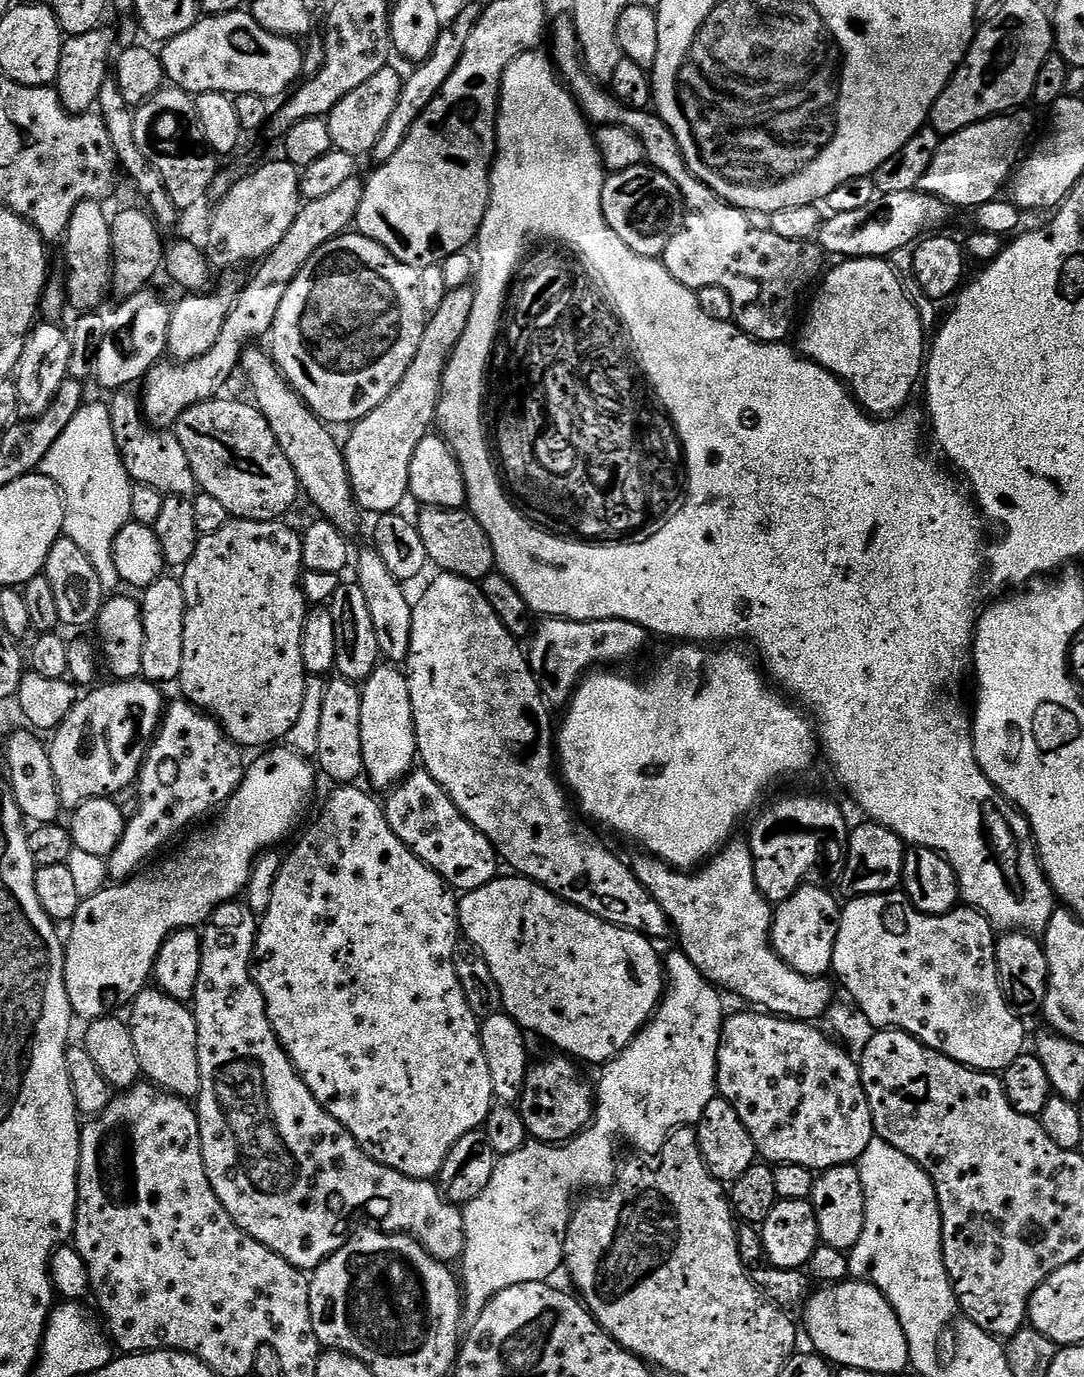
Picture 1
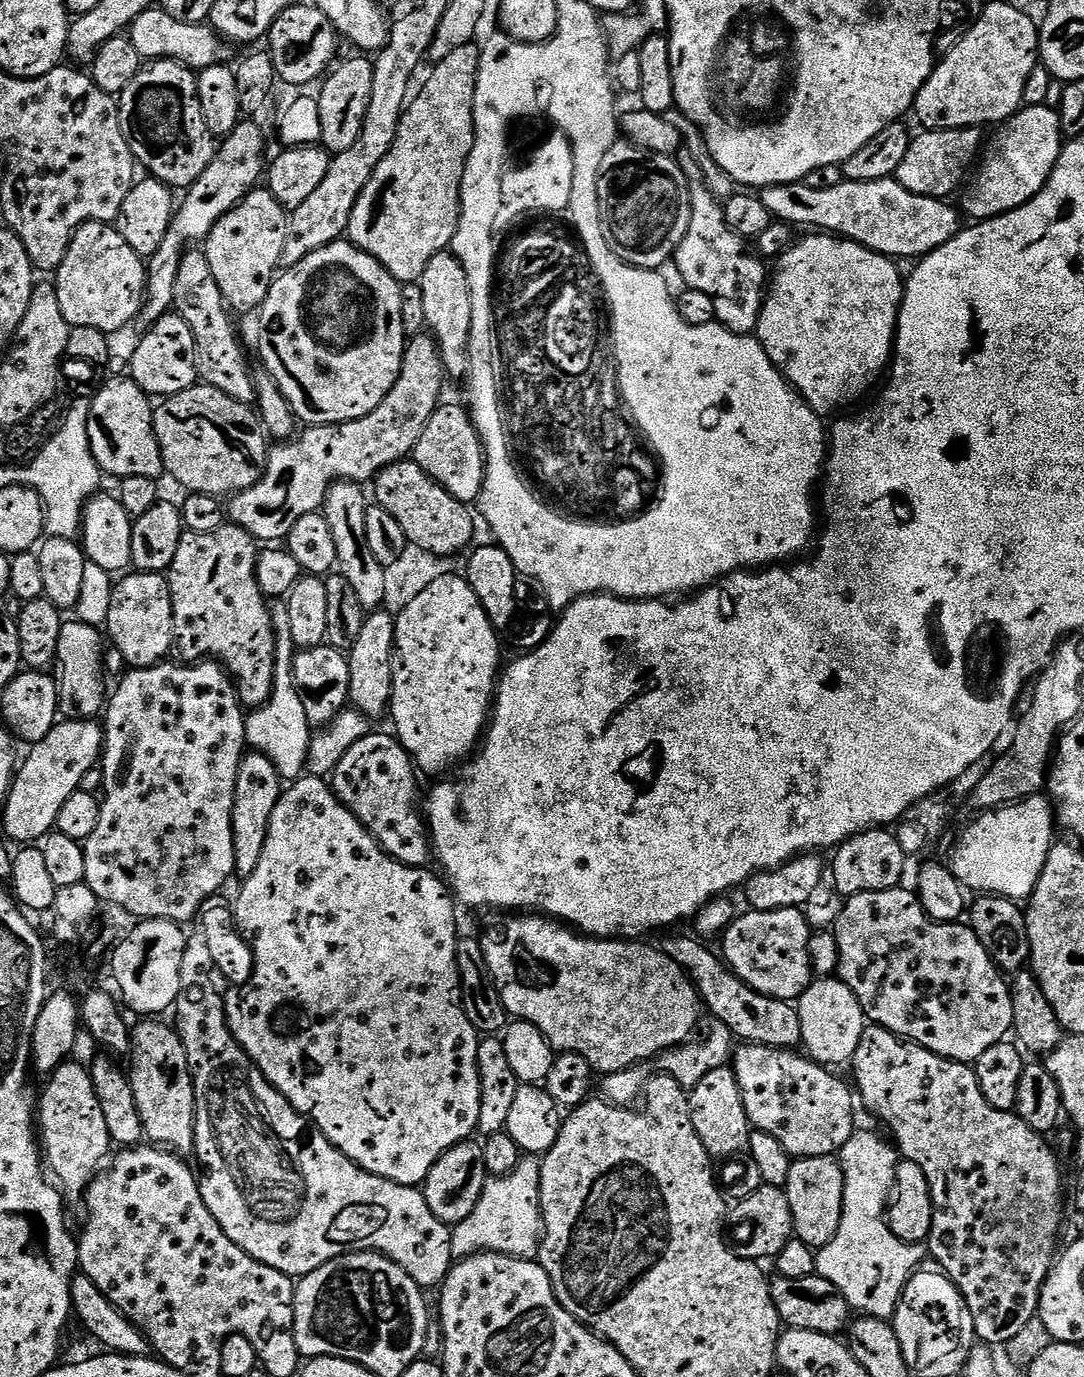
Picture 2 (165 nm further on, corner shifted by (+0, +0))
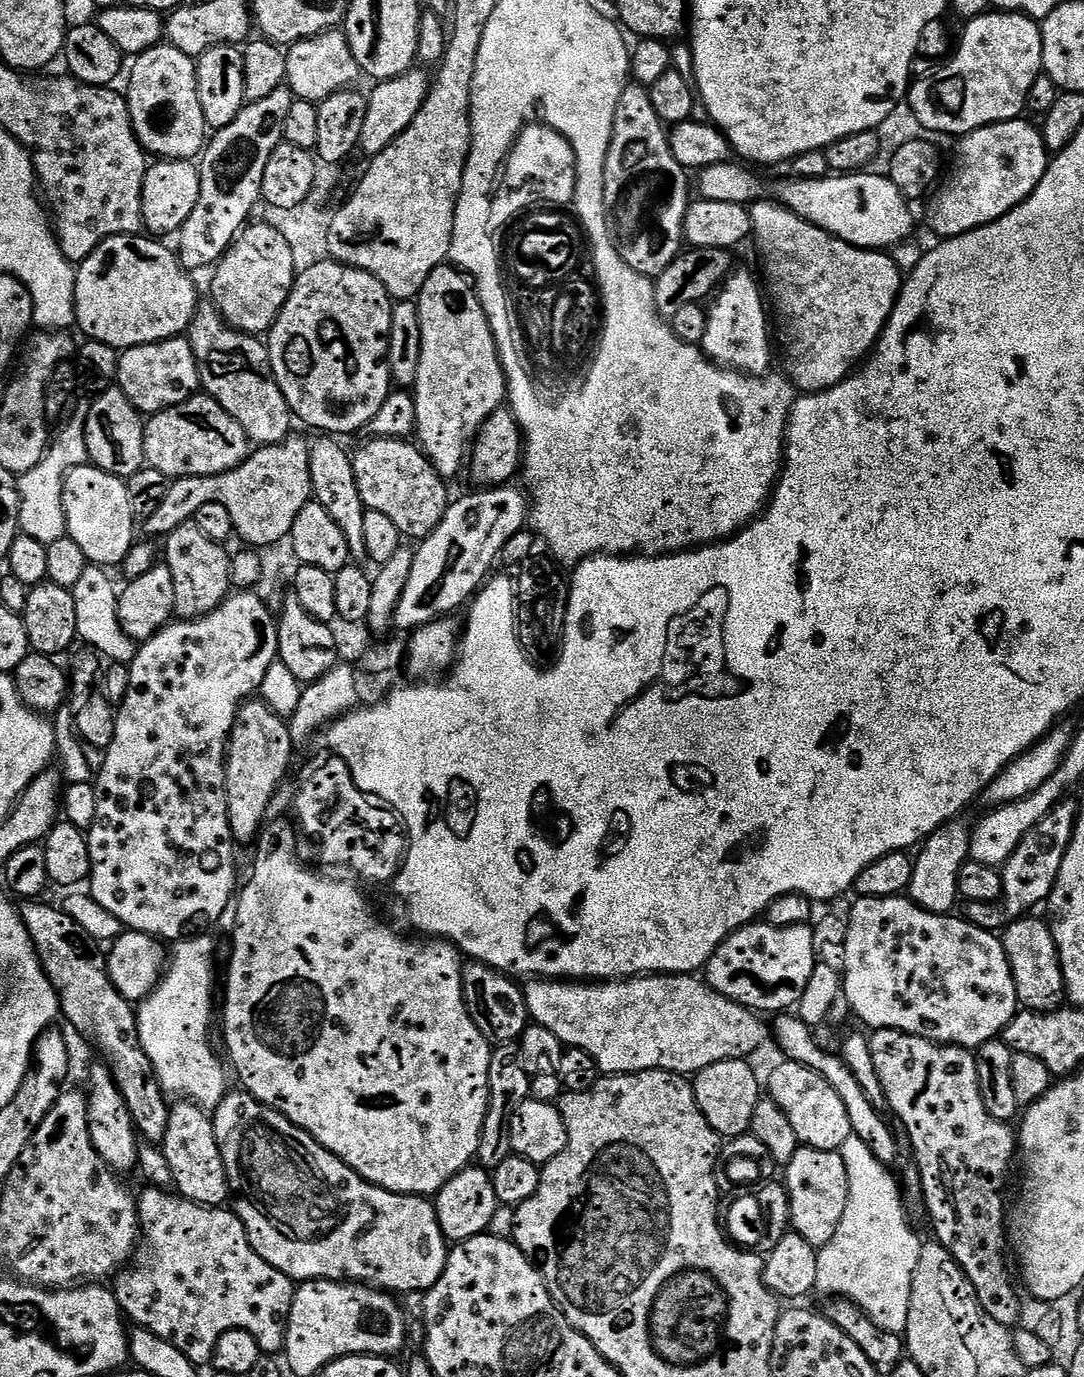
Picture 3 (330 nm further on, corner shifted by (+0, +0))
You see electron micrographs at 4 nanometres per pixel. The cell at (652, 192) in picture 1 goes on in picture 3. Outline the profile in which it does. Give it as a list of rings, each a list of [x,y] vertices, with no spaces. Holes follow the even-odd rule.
[[[630,82],[622,90],[622,98],[618,98],[618,110],[614,110],[614,135],[604,171],[604,209],[613,246],[630,267],[644,276],[656,278],[682,252],[680,244],[685,243],[684,219],[690,203],[688,176],[689,173],[672,153],[669,133],[654,110],[654,102],[650,102],[648,88]]]

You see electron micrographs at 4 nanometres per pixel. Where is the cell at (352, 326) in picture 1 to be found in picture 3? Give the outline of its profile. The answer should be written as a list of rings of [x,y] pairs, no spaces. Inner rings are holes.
[[[331,258],[322,260],[317,265],[301,271],[297,275],[291,294],[286,298],[278,318],[266,333],[266,343],[268,345],[268,353],[270,354],[270,362],[272,363],[272,372],[276,375],[276,381],[286,398],[286,402],[292,407],[293,417],[299,423],[301,420],[302,423],[309,424],[312,428],[317,428],[315,431],[320,434],[356,432],[359,428],[367,429],[371,425],[374,414],[378,414],[378,410],[382,410],[382,402],[386,402],[389,392],[393,391],[394,388],[394,381],[388,365],[388,339],[390,338],[393,303],[394,301],[389,296],[386,286],[382,286],[382,282],[378,282],[378,278],[374,278],[357,268],[351,268],[345,264],[337,264]]]

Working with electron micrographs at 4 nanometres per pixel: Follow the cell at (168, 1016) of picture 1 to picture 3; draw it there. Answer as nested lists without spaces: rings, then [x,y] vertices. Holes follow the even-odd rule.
[[[180,1098],[169,1107],[162,1151],[173,1174],[175,1191],[184,1199],[207,1208],[218,1208],[229,1203],[228,1175],[218,1150],[212,1116],[199,1104]]]

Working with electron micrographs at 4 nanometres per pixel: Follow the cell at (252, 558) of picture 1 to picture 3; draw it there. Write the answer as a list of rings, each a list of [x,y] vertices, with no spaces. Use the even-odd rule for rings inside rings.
[[[194,522],[175,528],[166,538],[165,544],[168,545],[162,548],[162,556],[174,578],[175,615],[185,620],[195,620],[198,616],[205,616],[207,612],[214,611],[230,595],[232,588],[232,562],[229,549],[224,549],[227,547],[223,543],[208,540],[206,534],[202,534],[202,530],[198,530]]]

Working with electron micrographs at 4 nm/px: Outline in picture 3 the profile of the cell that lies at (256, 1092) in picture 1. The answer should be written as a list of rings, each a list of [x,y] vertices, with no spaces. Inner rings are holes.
[[[243,1090],[229,1091],[223,1102],[214,1109],[212,1125],[214,1126],[214,1134],[218,1138],[218,1150],[222,1154],[222,1162],[226,1166],[228,1191],[234,1204],[236,1200],[234,1211],[236,1217],[244,1223],[250,1246],[266,1263],[277,1268],[282,1274],[289,1276],[293,1282],[339,1280],[341,1282],[367,1284],[389,1294],[401,1294],[400,1292],[423,1294],[434,1286],[434,1282],[438,1282],[438,1278],[442,1278],[442,1270],[448,1261],[450,1244],[444,1239],[440,1223],[436,1217],[436,1206],[431,1199],[402,1192],[388,1192],[384,1188],[379,1188],[376,1184],[371,1184],[370,1181],[362,1179],[349,1164],[343,1164],[333,1152],[322,1147],[309,1132],[294,1126],[294,1122],[290,1122],[280,1112],[266,1107],[265,1104],[258,1102],[250,1093]]]

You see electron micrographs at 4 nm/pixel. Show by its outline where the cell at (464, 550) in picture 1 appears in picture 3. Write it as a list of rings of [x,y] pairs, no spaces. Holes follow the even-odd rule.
[[[377,436],[368,438],[368,441],[361,446],[357,452],[351,453],[352,465],[354,466],[354,478],[358,482],[358,494],[362,494],[362,502],[365,509],[369,512],[386,514],[394,526],[398,526],[401,537],[408,536],[413,542],[419,542],[427,538],[442,522],[450,503],[448,488],[445,477],[438,474],[438,470],[433,466],[428,457],[415,443],[409,442],[404,438],[395,436]]]

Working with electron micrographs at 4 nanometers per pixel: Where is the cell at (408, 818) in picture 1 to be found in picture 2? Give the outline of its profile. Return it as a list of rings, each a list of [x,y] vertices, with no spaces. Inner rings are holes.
[[[372,730],[346,751],[330,775],[336,797],[353,812],[388,855],[412,868],[430,860],[430,836],[422,815],[422,792],[416,785],[418,769],[395,735]]]

